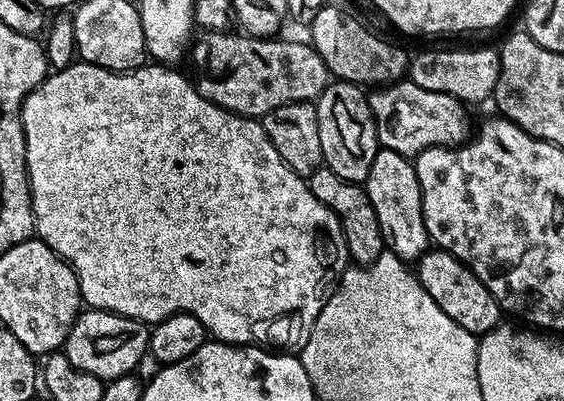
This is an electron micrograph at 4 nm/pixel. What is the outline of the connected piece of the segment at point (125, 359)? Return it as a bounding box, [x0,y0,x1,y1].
[62,308,149,380]

